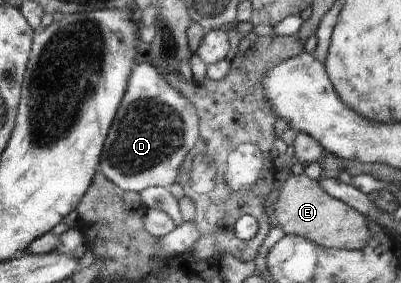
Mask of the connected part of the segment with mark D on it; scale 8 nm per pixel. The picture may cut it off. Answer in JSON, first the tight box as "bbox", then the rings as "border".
{"bbox":[98,61,199,193],"border":[[[149,61],[135,65],[131,89],[123,96],[123,109],[117,109],[109,128],[98,171],[128,192],[139,193],[151,186],[169,189],[177,179],[179,167],[197,143],[199,116],[194,105],[173,88]]]}

